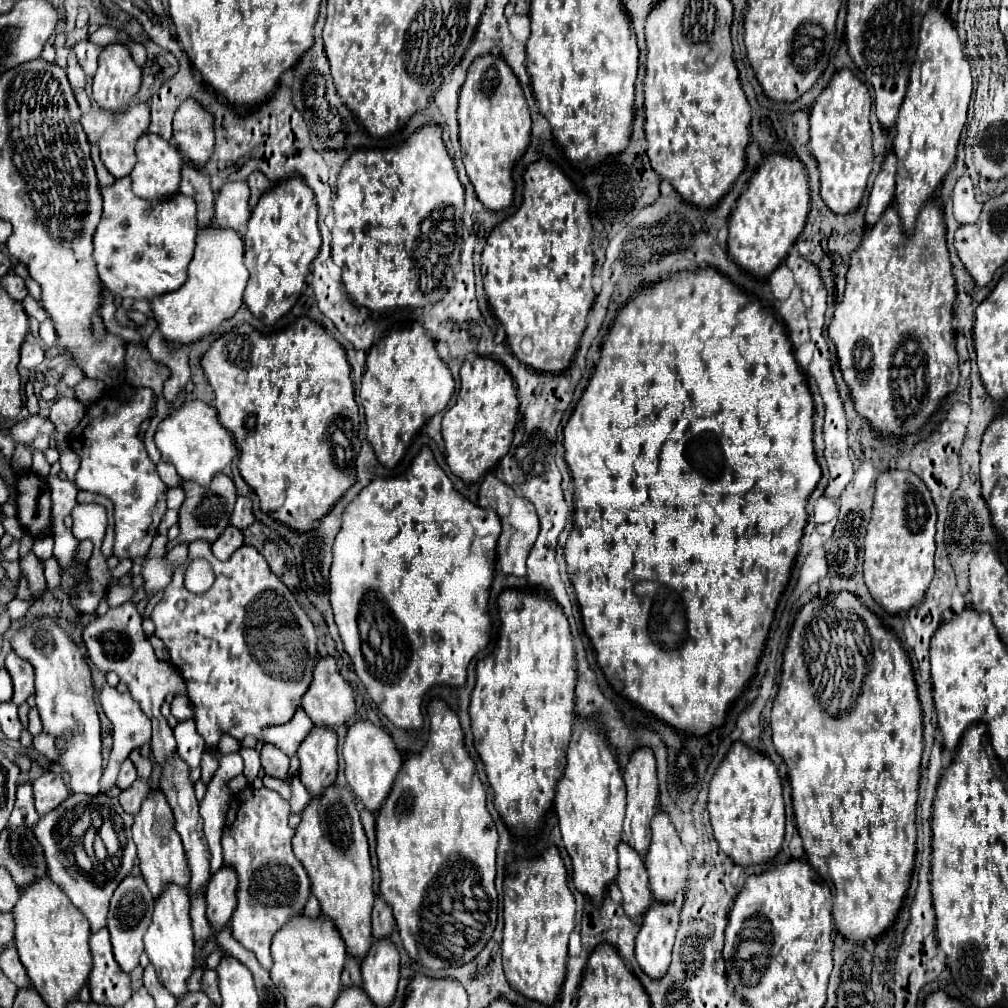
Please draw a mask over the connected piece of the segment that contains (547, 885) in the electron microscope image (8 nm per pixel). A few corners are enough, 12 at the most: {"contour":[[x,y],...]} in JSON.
{"contour":[[555,846],[511,860],[503,968],[555,1004],[575,898]]}

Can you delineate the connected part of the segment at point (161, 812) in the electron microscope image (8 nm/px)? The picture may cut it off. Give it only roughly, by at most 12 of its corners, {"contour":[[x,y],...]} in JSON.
{"contour":[[161,790],[135,816],[141,874],[153,896],[187,886],[187,856]]}

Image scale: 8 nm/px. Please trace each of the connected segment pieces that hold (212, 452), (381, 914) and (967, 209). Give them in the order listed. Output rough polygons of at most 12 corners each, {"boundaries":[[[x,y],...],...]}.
{"boundaries":[[[187,400],[155,430],[181,478],[203,486],[237,454],[203,400]],[[381,898],[375,900],[373,936],[389,938],[395,928],[391,908]],[[963,174],[953,190],[953,214],[959,224],[975,224],[981,202]]]}

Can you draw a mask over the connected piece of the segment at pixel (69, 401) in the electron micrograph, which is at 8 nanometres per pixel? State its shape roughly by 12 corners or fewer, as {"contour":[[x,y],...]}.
{"contour":[[59,398],[49,420],[69,434],[85,416],[77,398]]}

